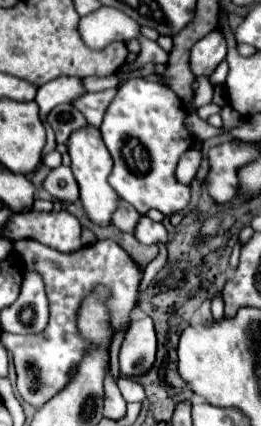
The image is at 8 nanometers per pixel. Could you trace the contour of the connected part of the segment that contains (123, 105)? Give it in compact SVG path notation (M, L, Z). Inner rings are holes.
M141 78L127 80L105 114L101 136L111 158L115 160L109 184L139 214L155 208L165 216L171 216L189 204L191 188L175 180L177 160L191 148L191 134L183 124L185 116L187 112L183 102L175 92Z

